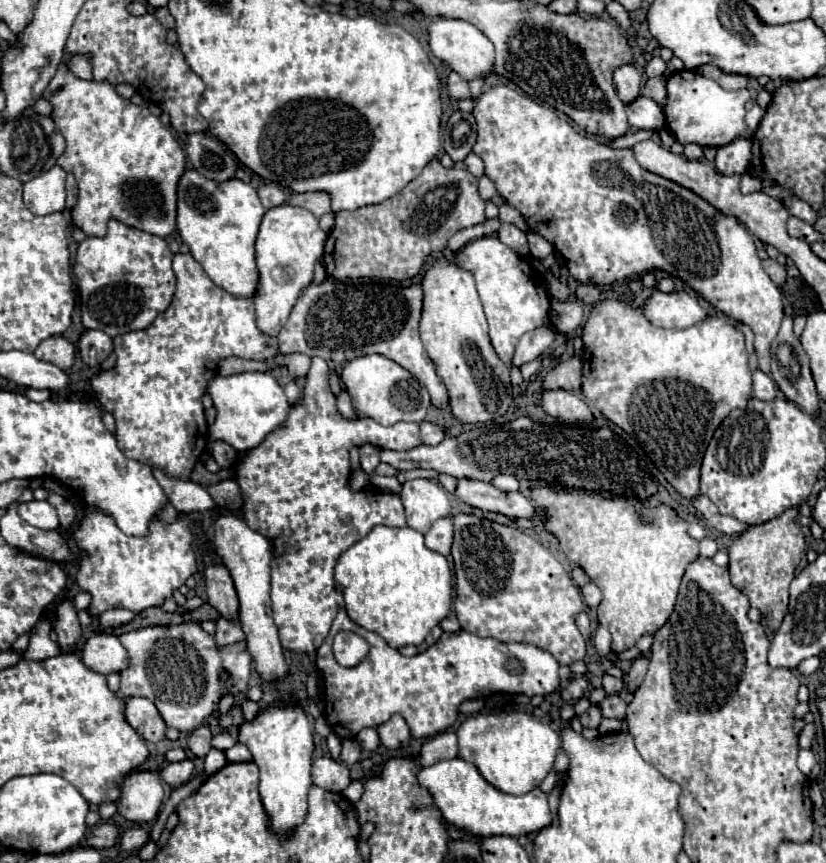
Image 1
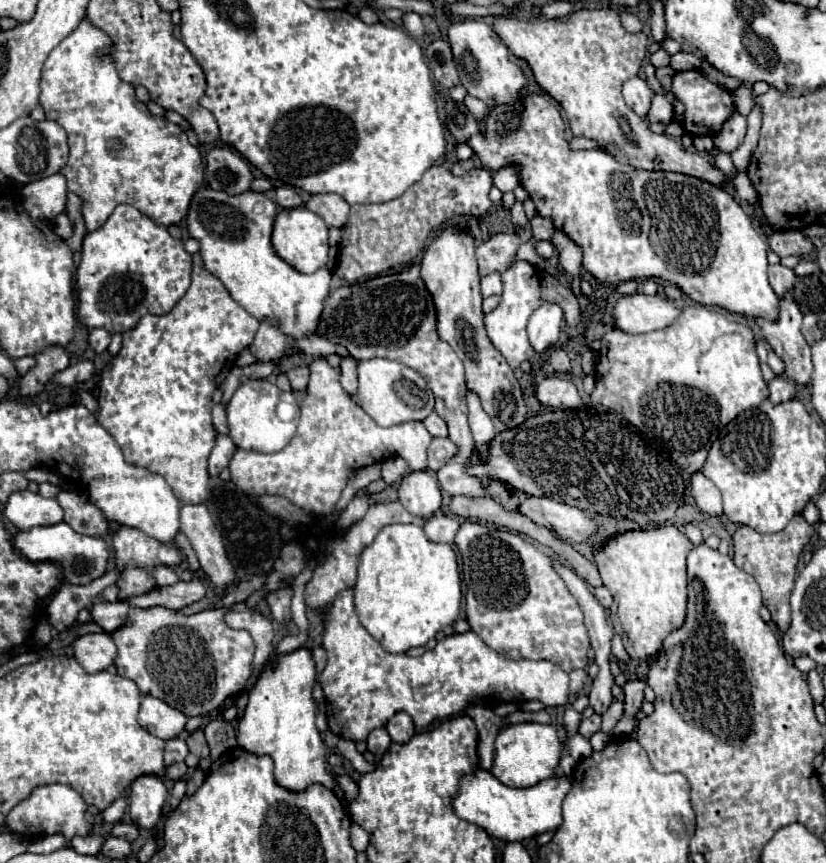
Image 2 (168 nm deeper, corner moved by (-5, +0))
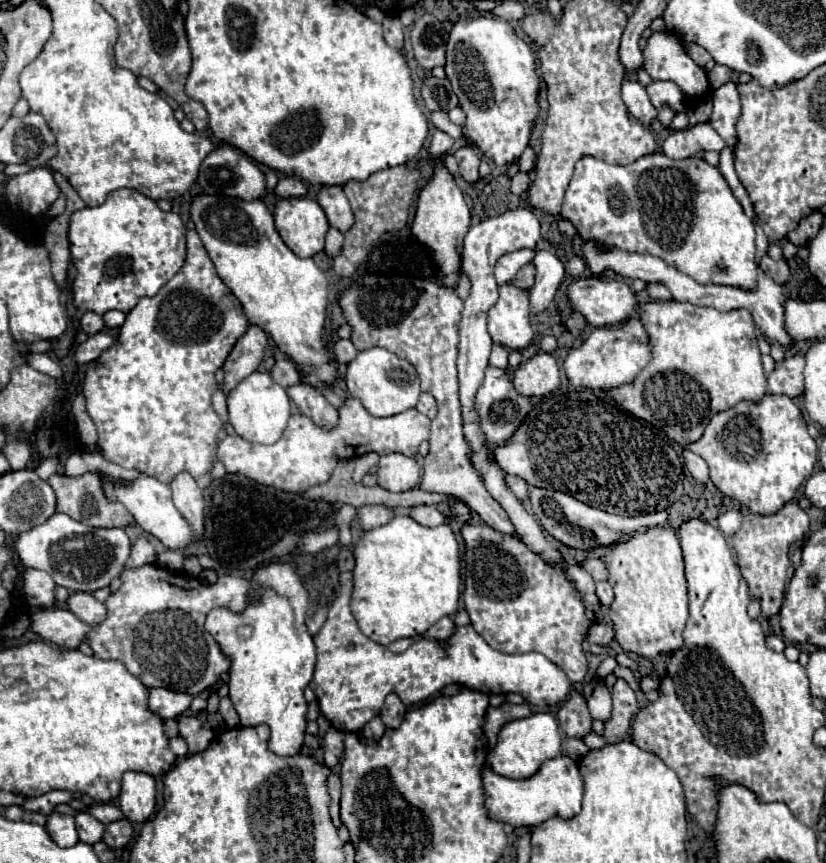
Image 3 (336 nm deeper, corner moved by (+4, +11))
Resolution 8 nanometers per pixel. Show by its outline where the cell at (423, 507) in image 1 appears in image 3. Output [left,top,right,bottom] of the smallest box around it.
[378,452,420,492]

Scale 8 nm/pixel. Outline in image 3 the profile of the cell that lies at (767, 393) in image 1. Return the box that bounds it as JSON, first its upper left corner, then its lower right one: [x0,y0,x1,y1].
[768,354,804,398]

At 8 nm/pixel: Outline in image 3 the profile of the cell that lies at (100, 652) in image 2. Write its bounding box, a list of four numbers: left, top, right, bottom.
[30,608,90,648]

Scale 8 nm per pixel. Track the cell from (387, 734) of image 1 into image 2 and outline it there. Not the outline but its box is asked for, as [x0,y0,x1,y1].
[385,713,415,743]

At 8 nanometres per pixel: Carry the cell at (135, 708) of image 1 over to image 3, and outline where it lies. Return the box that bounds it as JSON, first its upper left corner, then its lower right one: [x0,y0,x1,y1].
[148,688,194,718]

